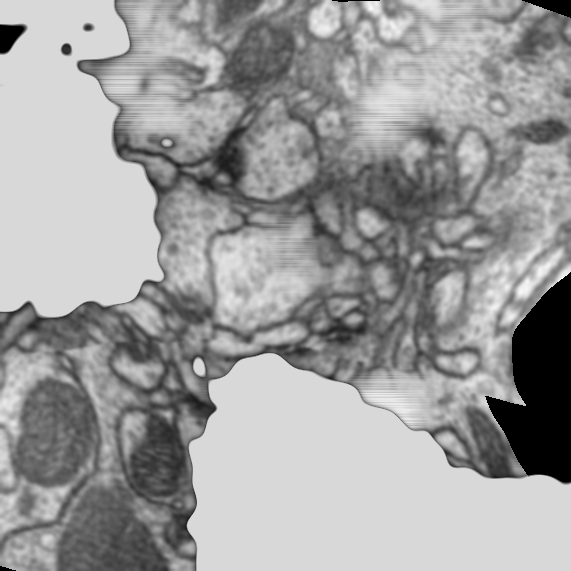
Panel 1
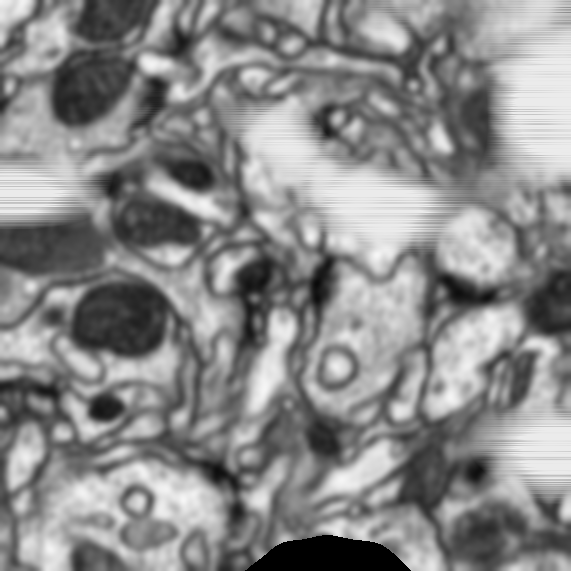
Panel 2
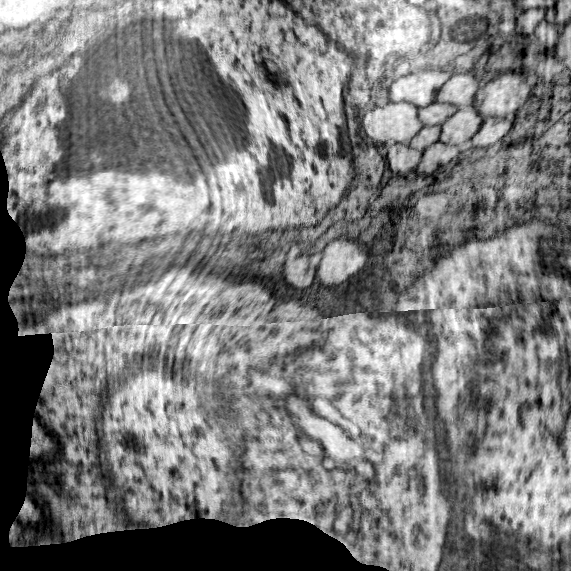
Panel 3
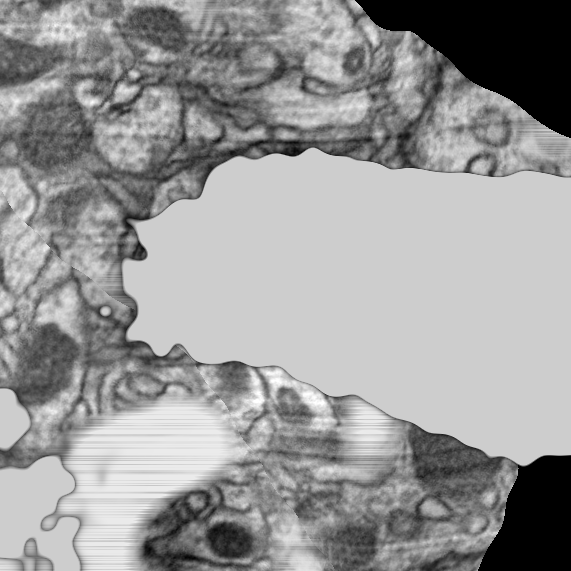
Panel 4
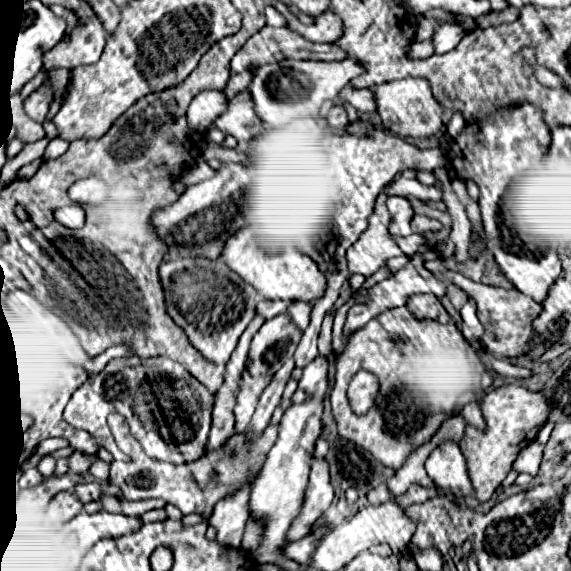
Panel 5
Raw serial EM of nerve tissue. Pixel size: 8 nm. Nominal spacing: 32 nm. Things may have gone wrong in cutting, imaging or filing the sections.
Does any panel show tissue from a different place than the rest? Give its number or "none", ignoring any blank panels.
3

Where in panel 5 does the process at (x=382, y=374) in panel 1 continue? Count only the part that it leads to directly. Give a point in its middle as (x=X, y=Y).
(x=338, y=117)

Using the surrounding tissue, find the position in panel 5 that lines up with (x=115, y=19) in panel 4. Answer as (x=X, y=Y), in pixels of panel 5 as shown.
(x=564, y=514)

